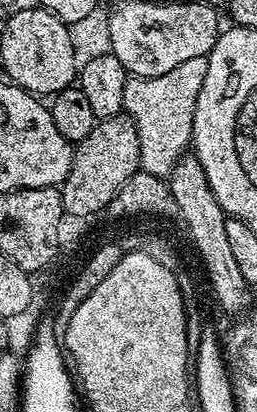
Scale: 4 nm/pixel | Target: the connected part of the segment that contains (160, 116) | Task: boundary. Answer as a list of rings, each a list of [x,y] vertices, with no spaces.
[[[200,56],[175,66],[175,70],[167,70],[167,74],[129,76],[126,79],[123,86],[123,112],[133,119],[135,130],[139,134],[140,171],[162,178],[168,177],[176,164],[186,155],[193,138],[195,102],[199,98],[199,90],[203,90],[203,78],[207,78],[207,59]]]

